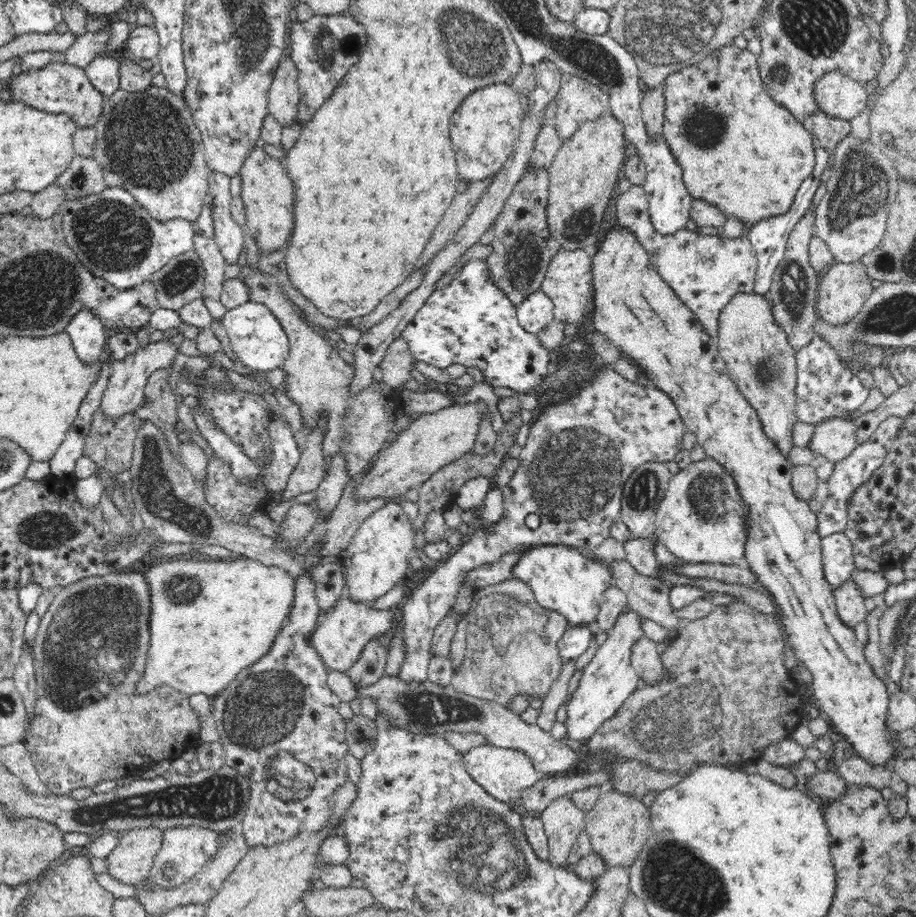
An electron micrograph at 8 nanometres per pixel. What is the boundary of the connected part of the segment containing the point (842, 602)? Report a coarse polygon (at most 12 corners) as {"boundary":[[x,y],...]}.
{"boundary":[[853,580],[833,592],[837,615],[854,630],[867,617]]}

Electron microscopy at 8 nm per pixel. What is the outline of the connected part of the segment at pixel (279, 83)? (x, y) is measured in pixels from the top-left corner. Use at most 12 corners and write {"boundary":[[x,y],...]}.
{"boundary":[[286,54],[274,70],[268,111],[280,125],[296,121],[298,69]]}

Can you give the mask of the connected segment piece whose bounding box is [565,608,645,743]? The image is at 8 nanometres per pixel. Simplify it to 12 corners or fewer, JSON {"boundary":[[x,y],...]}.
{"boundary":[[626,608],[583,668],[565,720],[585,743],[636,690],[644,617]]}

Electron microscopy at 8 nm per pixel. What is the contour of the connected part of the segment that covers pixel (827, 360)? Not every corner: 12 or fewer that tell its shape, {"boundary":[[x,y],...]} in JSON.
{"boundary":[[830,343],[796,354],[800,421],[850,418],[868,398]]}

